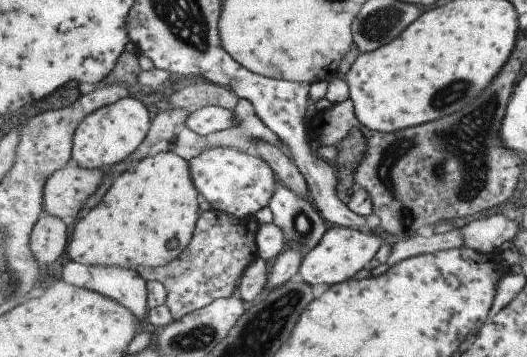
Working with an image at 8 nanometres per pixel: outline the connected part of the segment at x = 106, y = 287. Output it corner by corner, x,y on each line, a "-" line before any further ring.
89,266
91,281
85,288
92,289
103,295
114,298
129,307
135,317
139,317
140,331
145,331
149,326
143,324
143,317
147,315
148,282
135,269
127,269
119,266

